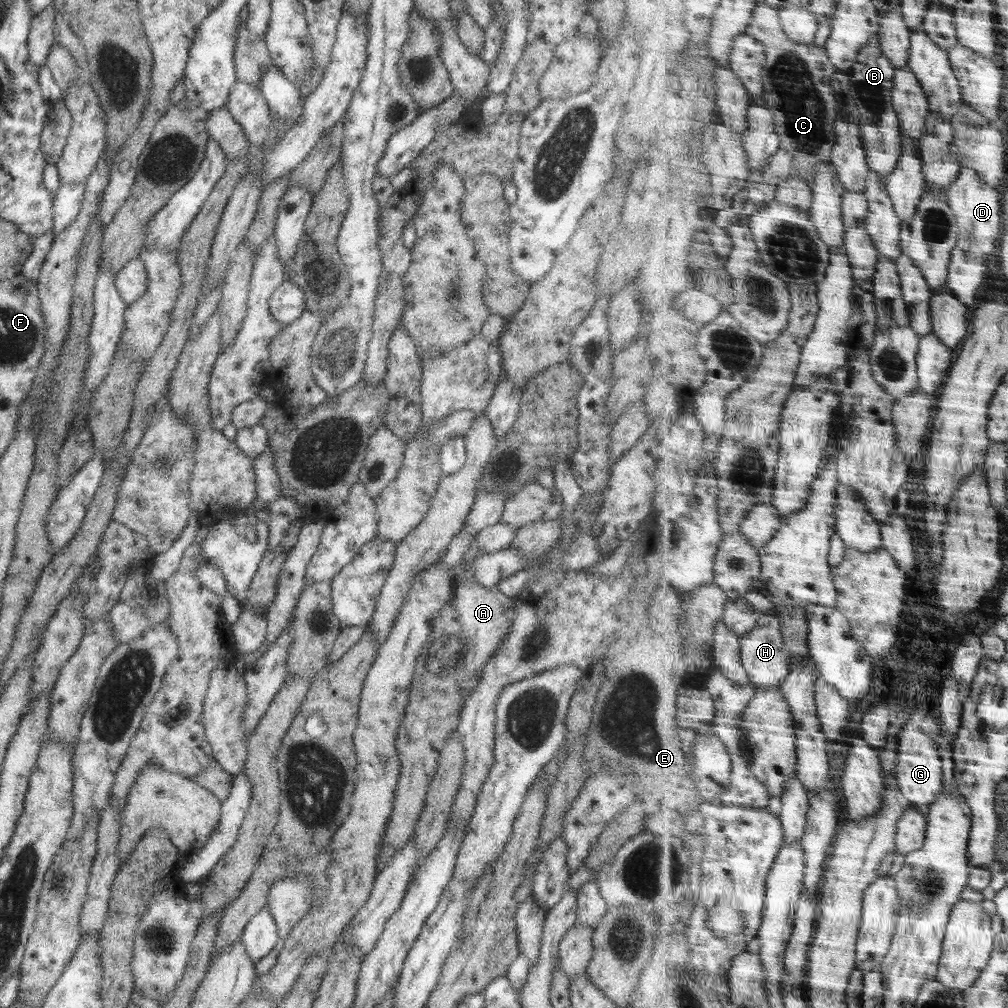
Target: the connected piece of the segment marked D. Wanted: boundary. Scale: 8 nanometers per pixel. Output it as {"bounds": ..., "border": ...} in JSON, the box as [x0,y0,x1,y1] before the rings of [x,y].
{"bounds":[949,167,1003,254],"border":[[[964,167],[959,180],[951,186],[949,203],[957,214],[961,227],[959,246],[966,252],[992,254],[996,248],[999,248],[998,242],[1003,234],[1003,201],[1002,192],[984,182],[979,172]]]}

